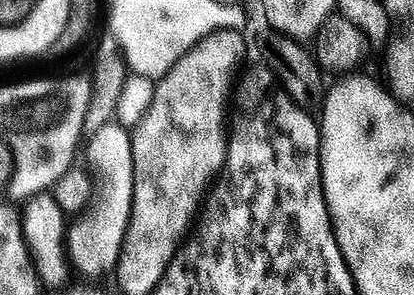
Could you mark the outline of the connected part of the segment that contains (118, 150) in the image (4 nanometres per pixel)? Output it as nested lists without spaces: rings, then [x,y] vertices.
[[[112,123],[101,128],[85,145],[87,161],[93,174],[93,196],[90,204],[70,222],[65,233],[66,256],[69,265],[83,277],[103,277],[112,272],[119,263],[121,247],[131,226],[133,207],[133,147],[131,133],[119,124]]]

